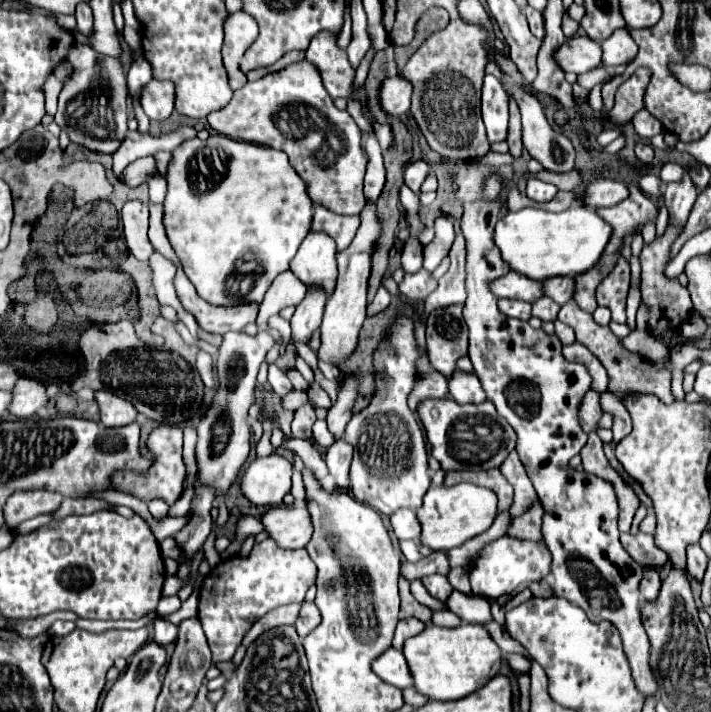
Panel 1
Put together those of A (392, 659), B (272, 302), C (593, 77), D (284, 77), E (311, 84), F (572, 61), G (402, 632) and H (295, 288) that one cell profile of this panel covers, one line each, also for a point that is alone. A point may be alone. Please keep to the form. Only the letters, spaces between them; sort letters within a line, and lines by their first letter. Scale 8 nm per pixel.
A
B H
C
D E
F
G

